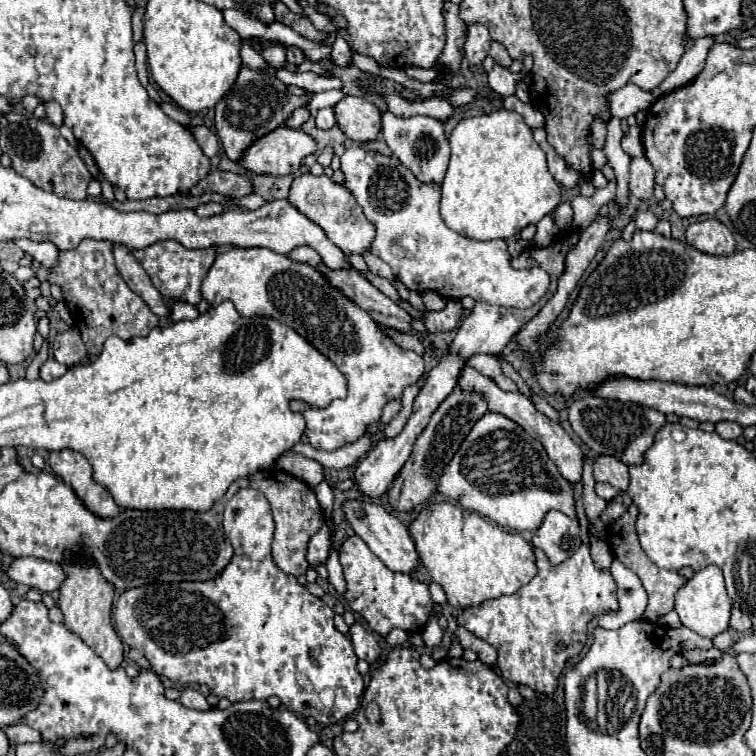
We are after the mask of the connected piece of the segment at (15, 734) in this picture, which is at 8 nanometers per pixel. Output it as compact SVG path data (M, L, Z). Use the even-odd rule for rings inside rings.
M16 722L16 724L12 724L12 726L4 726L2 730L4 730L4 734L8 736L10 744L40 742L40 740L42 740L42 736L40 736L36 730L32 730L30 726L26 726L26 724L22 724L22 722Z

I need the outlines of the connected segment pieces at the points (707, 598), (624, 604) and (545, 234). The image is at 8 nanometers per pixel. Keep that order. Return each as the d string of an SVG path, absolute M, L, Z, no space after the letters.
M706 566L704 570L698 570L678 592L676 592L676 612L680 616L680 622L694 630L700 636L714 638L716 634L728 630L728 620L730 620L730 608L732 602L726 594L724 586L724 576L718 566Z
M614 558L610 572L618 584L618 604L620 606L616 612L604 612L598 618L598 624L606 630L614 630L614 628L624 626L626 622L638 620L644 614L646 604L648 604L646 590L640 578L632 570L628 570L624 564L620 564Z
M544 216L540 222L538 222L538 232L534 236L534 246L538 248L544 248L544 246L550 246L552 242L556 242L560 234L560 228L554 224L552 216Z

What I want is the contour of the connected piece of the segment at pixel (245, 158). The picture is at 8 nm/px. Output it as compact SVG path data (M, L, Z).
M278 126L276 130L264 134L244 150L240 158L240 166L254 174L272 174L286 176L296 174L304 156L316 150L316 142L312 136L302 130L292 130L286 126Z

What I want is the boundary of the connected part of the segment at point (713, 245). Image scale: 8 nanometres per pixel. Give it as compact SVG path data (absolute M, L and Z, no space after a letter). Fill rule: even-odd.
M718 220L694 222L686 230L686 242L706 254L730 256L734 252L734 236Z

